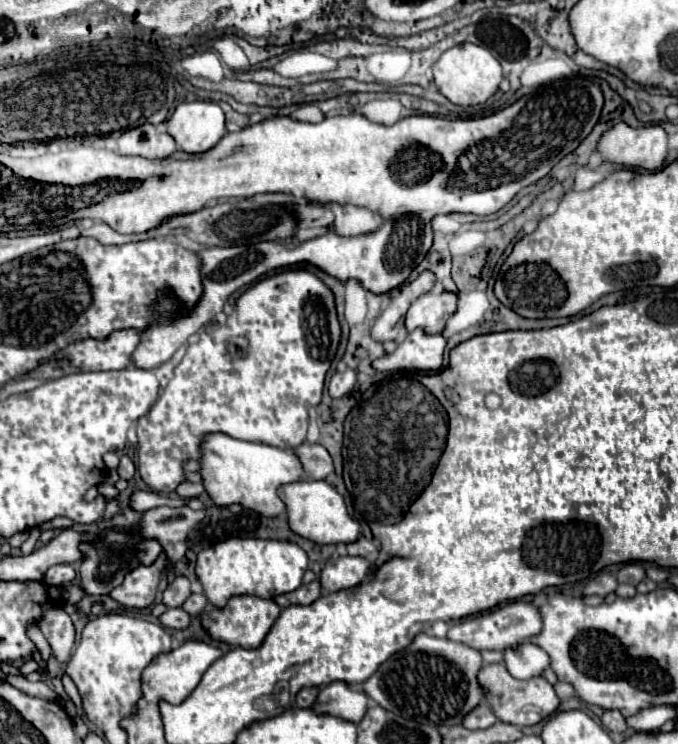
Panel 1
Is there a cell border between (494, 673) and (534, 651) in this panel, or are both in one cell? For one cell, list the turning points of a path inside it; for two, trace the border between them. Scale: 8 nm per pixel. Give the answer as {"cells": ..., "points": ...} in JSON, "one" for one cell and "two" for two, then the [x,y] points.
{"cells":"two","points":[[504,663],[507,667],[507,670],[509,671],[509,674],[521,680],[530,680],[531,678],[543,675]]}

